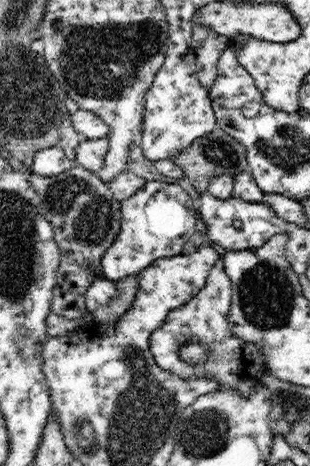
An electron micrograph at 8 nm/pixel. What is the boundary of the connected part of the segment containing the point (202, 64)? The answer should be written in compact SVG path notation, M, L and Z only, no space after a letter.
M209 30L207 38L192 51L196 55L198 81L205 90L211 90L217 80L218 58L228 48L228 39L214 30Z

